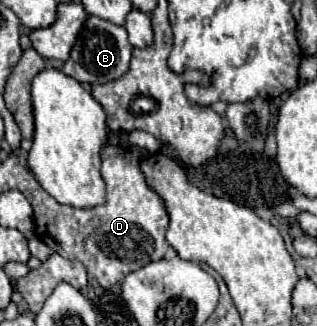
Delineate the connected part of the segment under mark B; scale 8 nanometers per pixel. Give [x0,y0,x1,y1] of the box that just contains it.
[64,16,132,86]

